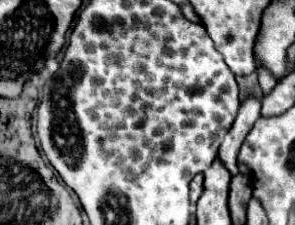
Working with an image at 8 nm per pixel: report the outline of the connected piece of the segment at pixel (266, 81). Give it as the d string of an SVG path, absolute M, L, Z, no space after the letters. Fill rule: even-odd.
M257 68L257 74L259 74L259 84L261 84L261 90L265 92L265 94L269 94L271 90L273 90L273 86L277 84L277 80L267 72L267 70L263 70L263 68Z

